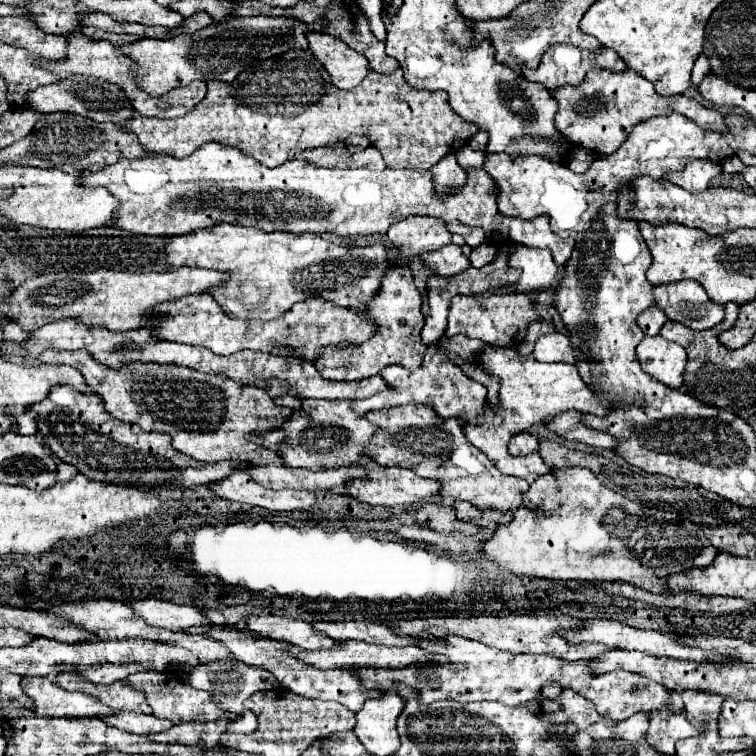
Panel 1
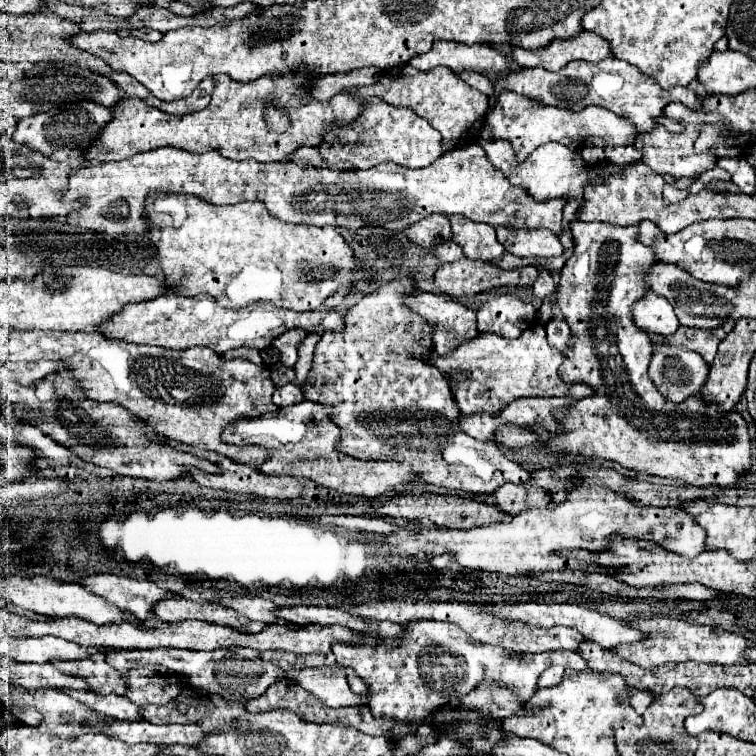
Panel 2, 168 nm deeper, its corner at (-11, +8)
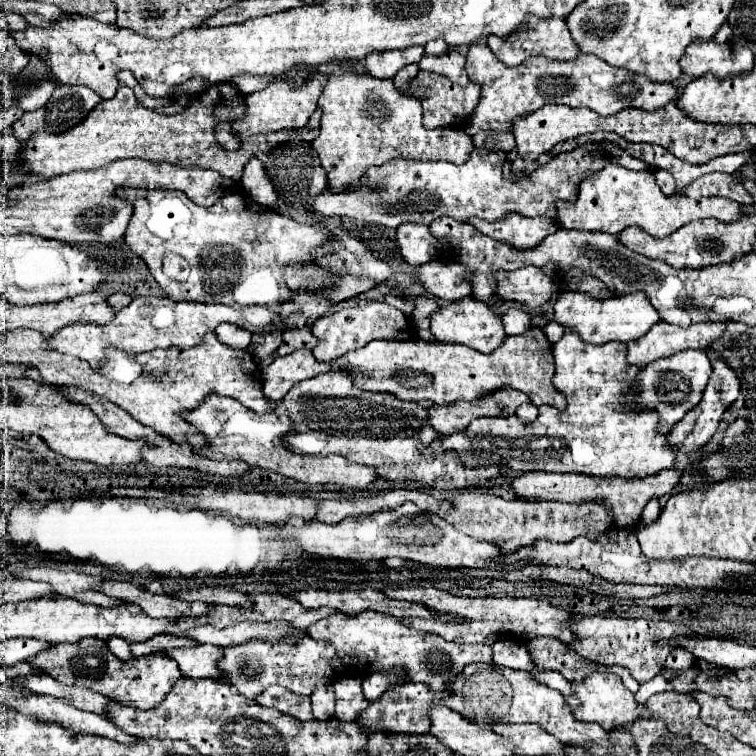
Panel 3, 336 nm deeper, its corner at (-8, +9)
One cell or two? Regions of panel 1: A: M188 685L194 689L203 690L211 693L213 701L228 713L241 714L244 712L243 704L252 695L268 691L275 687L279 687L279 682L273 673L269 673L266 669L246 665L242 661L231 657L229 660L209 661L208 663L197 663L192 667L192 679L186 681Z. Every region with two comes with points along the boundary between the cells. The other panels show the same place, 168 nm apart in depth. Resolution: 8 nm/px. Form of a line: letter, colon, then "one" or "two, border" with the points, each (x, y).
A: one

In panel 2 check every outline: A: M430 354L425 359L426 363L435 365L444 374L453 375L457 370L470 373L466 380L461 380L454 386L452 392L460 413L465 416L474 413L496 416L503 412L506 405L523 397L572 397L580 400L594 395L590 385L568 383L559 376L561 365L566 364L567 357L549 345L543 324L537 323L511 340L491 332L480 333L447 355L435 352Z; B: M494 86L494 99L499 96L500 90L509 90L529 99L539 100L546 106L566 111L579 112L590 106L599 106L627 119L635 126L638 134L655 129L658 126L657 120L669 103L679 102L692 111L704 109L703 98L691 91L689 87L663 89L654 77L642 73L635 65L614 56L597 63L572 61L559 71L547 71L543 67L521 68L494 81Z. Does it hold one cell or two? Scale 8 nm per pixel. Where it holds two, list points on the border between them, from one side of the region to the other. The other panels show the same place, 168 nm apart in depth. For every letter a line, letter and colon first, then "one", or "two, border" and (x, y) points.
A: one
B: one

